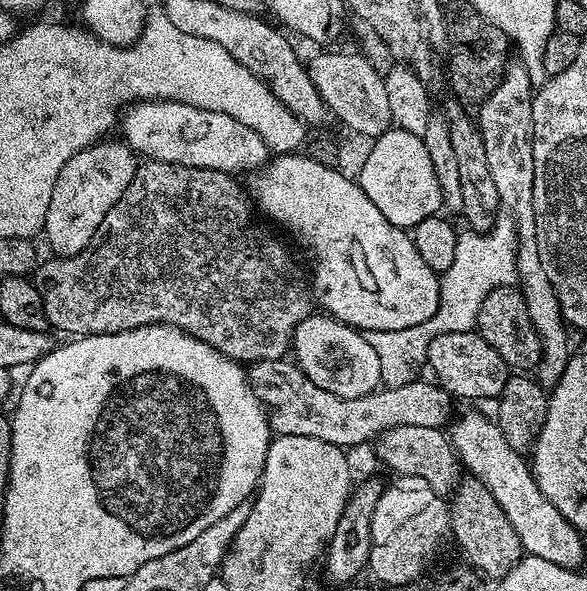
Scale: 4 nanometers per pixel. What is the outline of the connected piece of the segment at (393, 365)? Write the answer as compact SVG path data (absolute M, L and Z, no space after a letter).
M498 222L483 233L462 231L457 237L455 262L451 262L449 269L439 276L441 301L435 314L414 322L410 328L382 327L385 336L373 336L371 347L379 358L381 384L386 388L393 388L418 379L417 367L426 363L425 355L435 337L439 334L474 331L483 298L487 298L493 288L512 285L516 274L517 232L512 223Z

